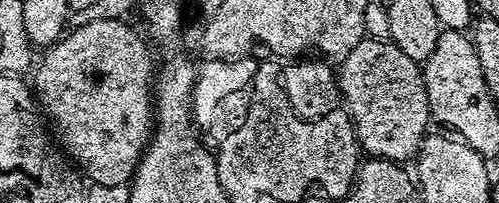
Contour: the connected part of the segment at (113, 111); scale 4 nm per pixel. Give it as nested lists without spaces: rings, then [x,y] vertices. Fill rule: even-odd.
[[[120,18],[91,21],[62,35],[42,54],[46,55],[41,64],[40,59],[36,64],[37,72],[36,67],[32,72],[31,83],[36,98],[56,138],[63,147],[65,142],[68,158],[80,168],[84,178],[98,187],[126,186],[137,171],[137,162],[149,143],[155,122],[155,63],[153,67],[150,44],[143,35],[142,39],[139,32],[132,31]]]

